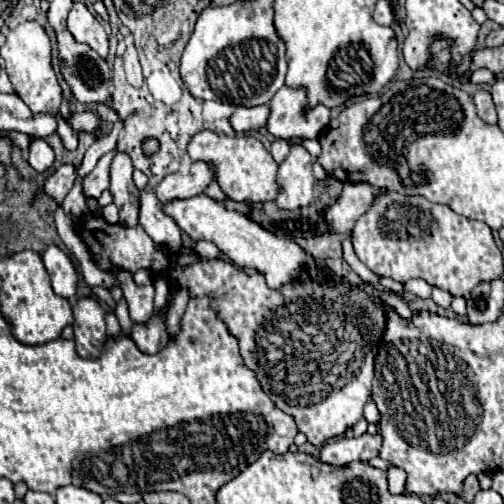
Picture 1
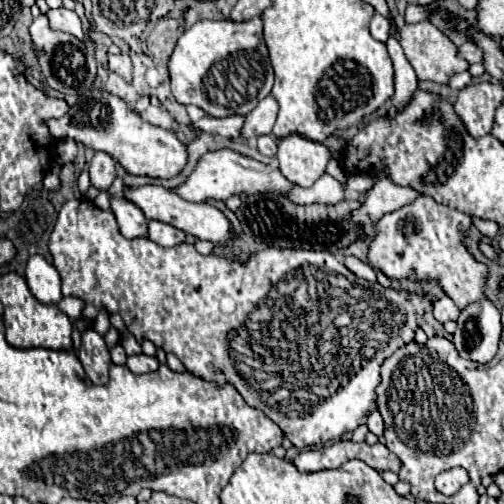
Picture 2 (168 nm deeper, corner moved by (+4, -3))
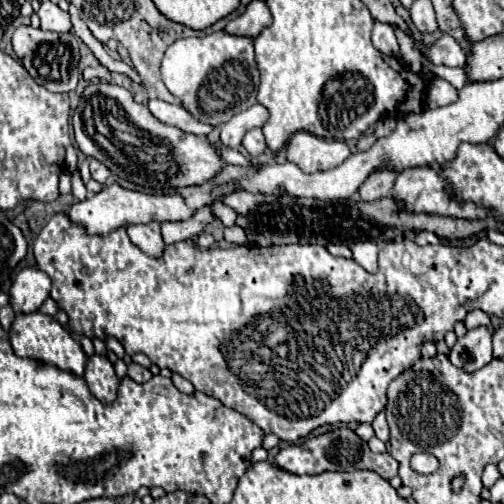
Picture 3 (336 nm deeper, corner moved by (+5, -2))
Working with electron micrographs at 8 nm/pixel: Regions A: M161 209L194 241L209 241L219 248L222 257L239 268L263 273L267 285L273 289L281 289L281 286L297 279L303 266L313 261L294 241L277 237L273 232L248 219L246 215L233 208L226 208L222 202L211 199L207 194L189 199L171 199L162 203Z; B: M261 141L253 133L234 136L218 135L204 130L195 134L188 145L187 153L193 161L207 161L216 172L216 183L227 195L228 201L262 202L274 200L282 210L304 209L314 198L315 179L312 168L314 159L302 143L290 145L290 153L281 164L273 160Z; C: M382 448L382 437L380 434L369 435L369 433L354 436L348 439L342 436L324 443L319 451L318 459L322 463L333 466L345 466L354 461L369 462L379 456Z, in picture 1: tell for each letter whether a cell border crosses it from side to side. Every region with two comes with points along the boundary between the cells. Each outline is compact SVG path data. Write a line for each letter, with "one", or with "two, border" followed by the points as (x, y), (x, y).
A: one
B: two, border (278, 164), (276, 176), (280, 190), (273, 199)
C: one

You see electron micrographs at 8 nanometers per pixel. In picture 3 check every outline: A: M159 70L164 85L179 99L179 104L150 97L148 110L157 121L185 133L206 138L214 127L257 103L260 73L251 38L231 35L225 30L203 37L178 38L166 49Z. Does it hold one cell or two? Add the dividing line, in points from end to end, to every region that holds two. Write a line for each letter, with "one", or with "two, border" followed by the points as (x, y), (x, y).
A: two, border (179, 104), (197, 120), (210, 124), (213, 127)

